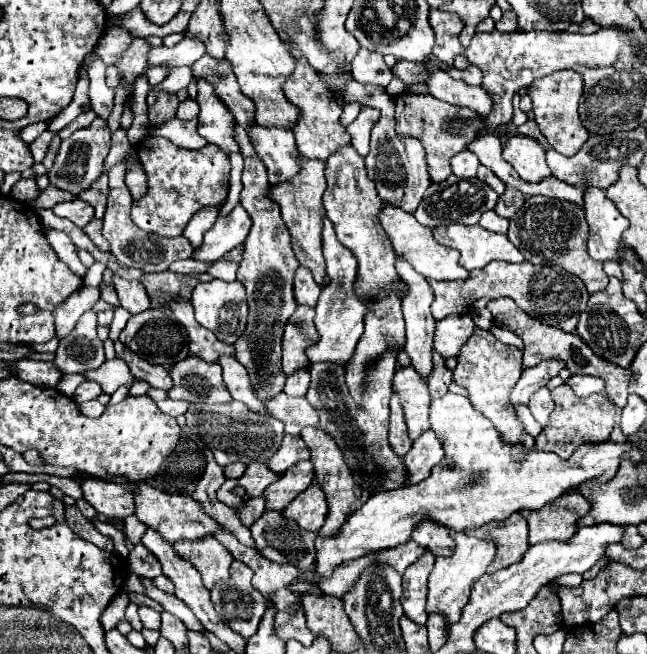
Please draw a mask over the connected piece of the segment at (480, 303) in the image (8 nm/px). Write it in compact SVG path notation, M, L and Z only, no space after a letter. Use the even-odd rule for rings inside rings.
M490 262L486 268L472 270L468 280L458 282L430 282L436 300L432 302L432 316L436 320L442 320L448 314L472 314L474 310L484 308L490 300L496 300L500 296L508 296L516 302L518 308L522 308L528 316L548 324L556 326L568 332L574 332L578 324L578 314L584 312L588 292L580 278L572 276L570 272L564 272L560 268L536 268L530 262L510 264L510 262Z

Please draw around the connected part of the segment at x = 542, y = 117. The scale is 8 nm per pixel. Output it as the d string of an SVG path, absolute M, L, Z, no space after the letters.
M574 70L554 72L550 76L534 80L532 86L528 88L528 94L532 98L534 120L540 132L544 134L548 144L564 156L574 156L582 148L582 144L588 140L588 132L578 118L578 102L580 102L582 90L584 90L584 80Z

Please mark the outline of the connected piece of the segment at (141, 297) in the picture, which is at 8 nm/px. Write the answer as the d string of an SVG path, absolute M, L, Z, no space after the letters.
M114 276L114 288L118 292L120 306L126 308L132 316L140 314L152 306L152 302L148 300L148 294L144 292L144 286L138 280L128 282L120 276Z

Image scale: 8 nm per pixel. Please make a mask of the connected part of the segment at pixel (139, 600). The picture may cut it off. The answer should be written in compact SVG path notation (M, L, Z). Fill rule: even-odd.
M128 592L128 598L130 598L130 602L134 602L134 604L146 604L146 606L150 606L150 608L154 608L154 610L158 610L158 612L164 612L164 608L158 604L158 602L154 602L154 600L150 600L146 594L132 594L132 592Z

